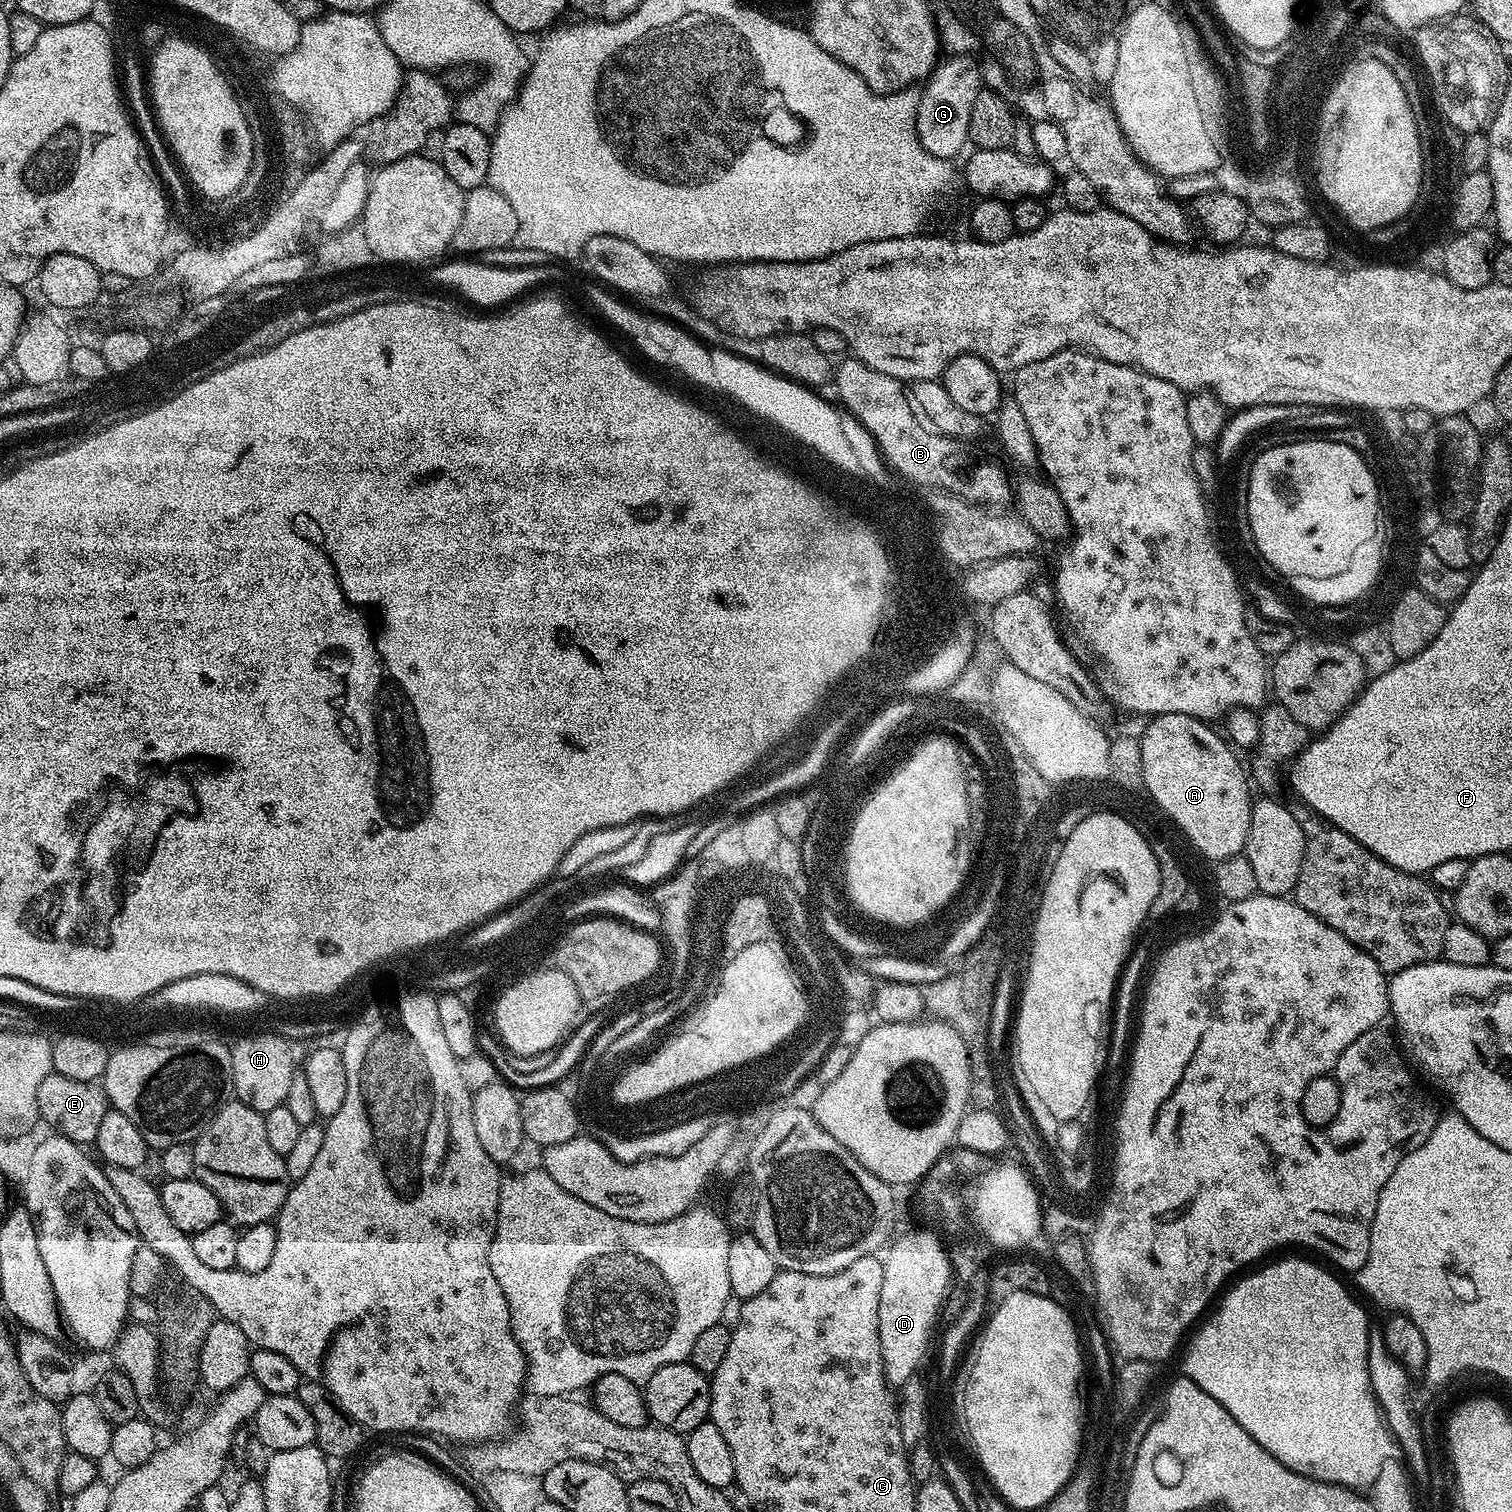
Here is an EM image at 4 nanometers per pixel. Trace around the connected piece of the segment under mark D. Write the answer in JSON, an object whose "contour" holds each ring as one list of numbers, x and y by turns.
{"contour":[[916,1228,899,1236,900,1233,883,1253,882,1294,878,1297,878,1338,884,1377,896,1390,917,1375,920,1363,927,1358,932,1327,940,1316,948,1283,954,1280,952,1262,948,1259,945,1241,939,1235,936,1237,924,1228]]}

